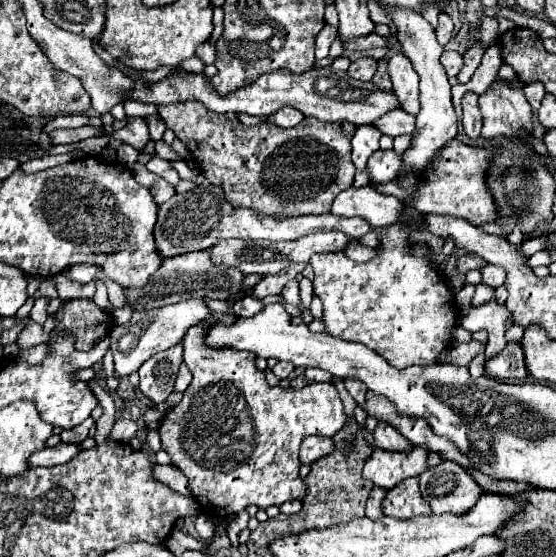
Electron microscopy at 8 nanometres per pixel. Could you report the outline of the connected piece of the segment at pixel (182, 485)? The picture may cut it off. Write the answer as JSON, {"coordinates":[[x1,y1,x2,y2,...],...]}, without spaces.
{"coordinates":[[155,465,153,467,153,475,155,475,157,481,165,483,173,491,177,491,179,495,191,497,191,491,189,491,189,485,187,485,185,475,179,469,175,469,173,465]]}

